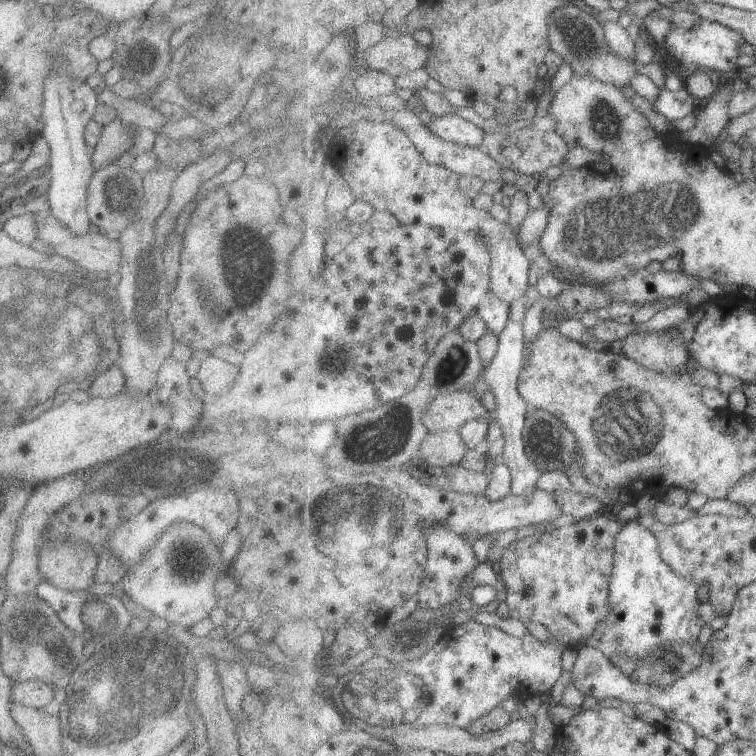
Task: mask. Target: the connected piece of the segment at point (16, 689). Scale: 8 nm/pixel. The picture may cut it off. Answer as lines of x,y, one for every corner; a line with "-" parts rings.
26,680
14,682
11,688
11,698
28,708
44,709
55,697
54,685
44,683
42,680

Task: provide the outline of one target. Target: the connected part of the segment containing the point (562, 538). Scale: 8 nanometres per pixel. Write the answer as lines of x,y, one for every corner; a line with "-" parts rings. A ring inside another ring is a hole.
607,510
573,525
558,527
554,532
540,532
511,543
502,552
502,558
497,565
501,571
502,585
505,585
508,592
506,602
511,616
523,623
544,624
555,633
558,640
564,638
564,644
569,647
580,646
590,636
594,636
598,625
608,620
614,610
612,576
616,566
617,538
626,525
626,521
618,519
614,513

